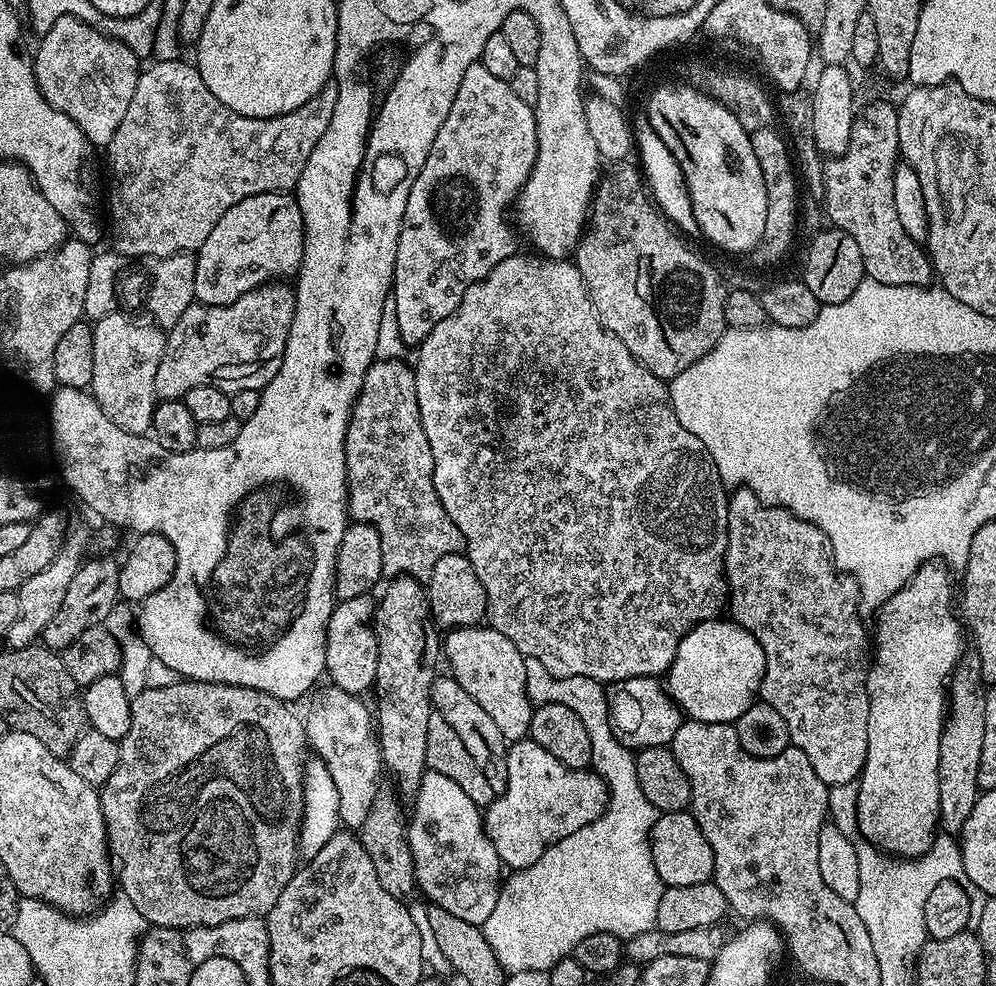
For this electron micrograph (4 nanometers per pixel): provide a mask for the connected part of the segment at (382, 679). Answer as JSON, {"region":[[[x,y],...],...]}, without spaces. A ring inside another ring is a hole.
{"region":[[[398,576],[383,585],[384,593],[378,596],[374,627],[378,642],[378,674],[374,685],[374,732],[378,737],[383,767],[396,779],[395,791],[401,797],[415,797],[426,771],[426,722],[434,715],[432,684],[438,675],[436,659],[442,656],[442,636],[432,618],[425,585],[415,576]]]}

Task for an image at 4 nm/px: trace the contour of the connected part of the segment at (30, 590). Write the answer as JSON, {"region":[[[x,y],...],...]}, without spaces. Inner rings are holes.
{"region":[[[76,528],[67,533],[64,545],[60,547],[60,553],[42,570],[42,574],[34,574],[34,578],[26,578],[26,582],[20,587],[20,613],[10,626],[6,637],[8,648],[27,648],[41,639],[46,630],[46,625],[54,614],[58,614],[58,606],[66,598],[66,590],[70,590],[70,582],[74,582],[74,574],[78,574],[82,561],[85,559],[84,547],[90,544],[90,536],[87,536],[82,529]]]}

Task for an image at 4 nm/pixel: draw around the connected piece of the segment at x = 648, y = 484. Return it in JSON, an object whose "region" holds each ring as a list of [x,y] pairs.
{"region":[[[517,254],[498,262],[498,266],[494,266],[494,270],[490,270],[490,274],[486,274],[483,280],[476,280],[468,287],[462,294],[456,309],[446,318],[442,318],[442,322],[438,322],[438,326],[434,326],[434,330],[430,330],[430,334],[426,334],[426,338],[418,345],[417,352],[420,353],[416,356],[416,364],[414,363],[418,414],[422,422],[422,430],[426,434],[426,442],[430,442],[430,454],[434,462],[434,490],[438,494],[446,514],[464,536],[467,558],[474,566],[474,574],[478,574],[478,578],[486,590],[486,598],[488,599],[487,623],[502,634],[506,634],[506,638],[510,638],[510,642],[514,642],[514,646],[518,646],[518,650],[527,659],[542,662],[542,666],[546,666],[546,670],[550,670],[550,674],[555,676],[562,678],[575,676],[585,680],[595,680],[605,686],[611,686],[618,680],[638,676],[660,678],[667,673],[668,667],[674,662],[674,658],[678,654],[678,646],[684,635],[704,620],[717,619],[723,613],[720,611],[723,608],[725,611],[726,605],[729,603],[728,582],[724,579],[724,559],[726,558],[726,542],[728,541],[729,493],[718,474],[718,466],[714,466],[714,458],[710,458],[706,446],[702,446],[702,442],[698,442],[698,438],[694,438],[694,434],[690,434],[690,430],[686,430],[686,426],[682,426],[682,422],[678,422],[678,414],[674,414],[669,385],[659,376],[655,376],[646,365],[640,364],[630,354],[630,350],[626,350],[623,342],[613,332],[609,332],[600,321],[596,314],[596,307],[593,306],[590,294],[584,285],[582,274],[576,269],[575,263],[568,258],[550,260],[539,254],[531,255]]]}

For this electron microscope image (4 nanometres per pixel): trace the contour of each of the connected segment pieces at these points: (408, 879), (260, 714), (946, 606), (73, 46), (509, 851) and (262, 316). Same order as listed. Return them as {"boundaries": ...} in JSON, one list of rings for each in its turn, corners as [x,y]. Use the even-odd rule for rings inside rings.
{"boundaries":[[[[381,791],[374,798],[370,806],[370,814],[366,814],[366,822],[362,822],[358,835],[366,854],[370,854],[370,862],[374,862],[378,882],[382,882],[382,887],[390,894],[394,894],[394,898],[408,902],[415,897],[412,895],[417,895],[418,892],[414,858],[410,854],[406,835],[405,809],[404,812],[400,809],[401,801],[391,791],[389,792]]],[[[180,678],[177,679],[174,686],[162,686],[161,688],[144,686],[141,689],[141,692],[137,696],[135,693],[131,697],[130,730],[126,730],[126,734],[118,742],[120,745],[120,749],[118,750],[118,766],[114,766],[114,774],[110,774],[110,778],[99,789],[100,805],[102,806],[102,814],[104,815],[106,830],[108,831],[108,842],[115,859],[118,861],[119,891],[126,898],[130,898],[130,902],[134,902],[138,914],[142,914],[145,925],[154,928],[209,928],[210,926],[218,926],[222,922],[230,922],[234,918],[246,918],[247,916],[267,917],[269,910],[274,906],[274,902],[278,902],[278,894],[282,894],[282,890],[288,884],[288,879],[291,878],[294,869],[297,867],[298,837],[300,835],[302,814],[304,813],[304,765],[306,763],[306,755],[304,756],[304,748],[306,752],[304,720],[301,717],[296,717],[288,709],[291,707],[285,701],[274,698],[262,690],[254,690],[246,686],[230,686],[229,684],[215,684],[214,682]]],[[[929,562],[914,573],[875,613],[874,659],[868,670],[868,745],[866,762],[856,789],[856,823],[867,843],[896,858],[924,855],[938,835],[938,762],[940,739],[948,711],[948,682],[961,656],[965,655],[965,629],[952,613],[952,576],[943,563]]],[[[63,16],[50,26],[44,36],[39,37],[36,52],[34,51],[34,67],[36,81],[41,94],[66,118],[70,118],[86,134],[88,143],[93,146],[106,146],[114,138],[114,130],[122,123],[130,101],[134,99],[134,90],[138,86],[138,78],[142,71],[141,57],[135,56],[128,45],[108,36],[94,24],[87,24],[73,16]]],[[[525,738],[509,747],[508,780],[483,813],[484,832],[498,850],[501,865],[519,870],[538,862],[550,846],[574,834],[574,830],[593,824],[607,806],[608,787],[601,776],[566,766],[554,754],[546,754],[538,742]]],[[[269,282],[261,288],[242,294],[234,303],[226,306],[210,306],[194,302],[178,318],[178,322],[167,333],[164,342],[164,353],[158,362],[158,375],[154,378],[154,390],[157,401],[179,400],[194,386],[214,386],[226,393],[238,390],[263,390],[278,374],[280,357],[284,354],[286,338],[296,313],[296,293],[284,282]]]]}

